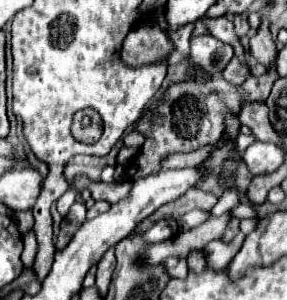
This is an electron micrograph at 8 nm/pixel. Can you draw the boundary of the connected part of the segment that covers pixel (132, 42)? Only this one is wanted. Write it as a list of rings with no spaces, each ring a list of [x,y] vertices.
[[[155,21],[141,23],[123,39],[121,59],[131,67],[149,65],[155,61],[167,61],[169,49],[173,49],[173,43],[169,41],[169,37],[165,37]]]

